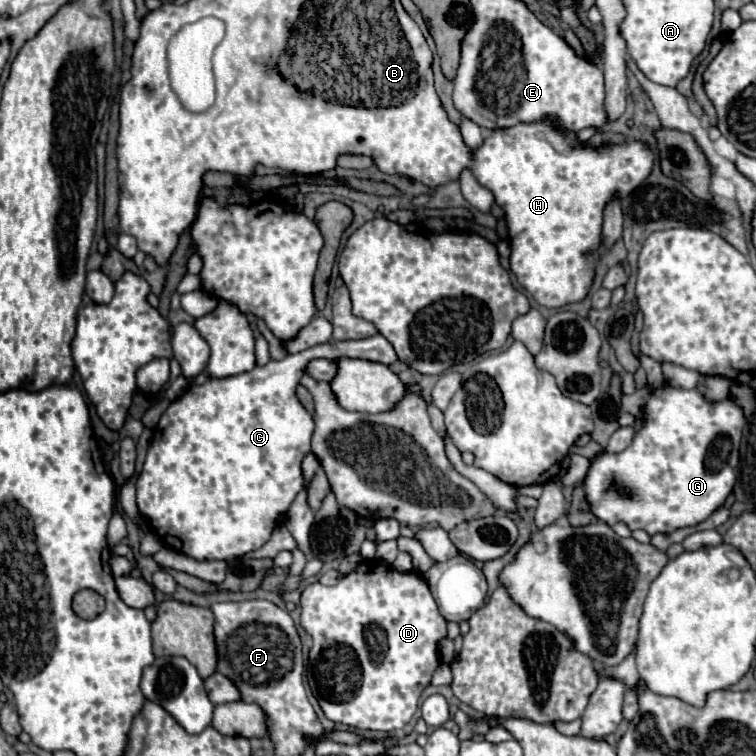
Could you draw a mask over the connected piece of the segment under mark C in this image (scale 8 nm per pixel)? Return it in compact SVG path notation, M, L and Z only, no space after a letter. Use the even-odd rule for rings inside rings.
M382 334L364 340L330 340L298 354L288 354L284 360L270 360L238 376L210 378L202 386L190 386L180 400L168 406L154 428L144 470L136 480L140 514L148 520L162 544L194 560L230 560L250 554L268 542L274 528L284 522L296 494L304 488L300 464L304 456L310 454L314 420L300 404L294 390L300 382L300 372L316 358L360 358L380 364L398 360L392 344Z

